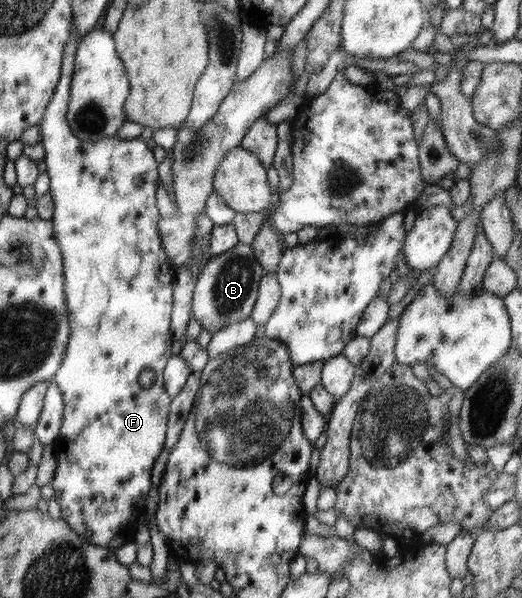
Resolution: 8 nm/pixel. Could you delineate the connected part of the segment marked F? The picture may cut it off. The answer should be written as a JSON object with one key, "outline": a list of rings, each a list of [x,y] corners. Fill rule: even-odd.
{"outline":[[[72,26],[72,42],[67,42],[68,54],[64,54],[63,76],[60,77],[59,86],[56,89],[55,97],[51,98],[47,110],[43,114],[43,120],[39,122],[39,142],[44,147],[44,162],[46,163],[46,172],[50,178],[49,193],[52,195],[54,203],[53,215],[51,218],[53,224],[53,237],[56,244],[61,248],[62,263],[64,263],[64,299],[66,299],[66,309],[71,326],[71,337],[67,343],[66,356],[63,364],[59,366],[58,372],[52,379],[63,392],[64,396],[64,414],[63,426],[60,429],[58,441],[59,446],[55,453],[57,460],[57,469],[51,484],[54,489],[54,496],[61,506],[61,518],[63,518],[75,531],[82,536],[82,539],[88,541],[94,546],[109,547],[117,550],[125,544],[135,542],[135,533],[138,520],[147,512],[145,507],[145,498],[148,496],[148,490],[151,489],[150,476],[156,458],[161,455],[165,448],[167,438],[167,422],[171,416],[171,396],[166,393],[163,370],[172,356],[172,327],[171,314],[174,312],[174,286],[176,271],[172,264],[168,263],[168,257],[161,245],[160,235],[158,234],[157,222],[160,218],[159,210],[156,204],[156,191],[158,186],[158,172],[156,172],[156,155],[159,154],[153,145],[141,139],[121,139],[118,135],[103,138],[98,142],[86,142],[80,140],[71,129],[67,121],[68,103],[71,98],[71,78],[76,68],[76,49],[79,46],[79,36],[75,26]],[[142,370],[154,370],[156,379],[150,387],[140,387],[138,376]]]}

